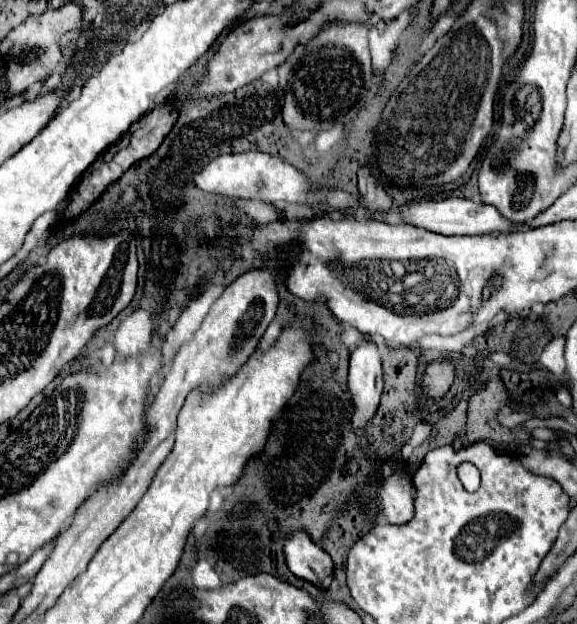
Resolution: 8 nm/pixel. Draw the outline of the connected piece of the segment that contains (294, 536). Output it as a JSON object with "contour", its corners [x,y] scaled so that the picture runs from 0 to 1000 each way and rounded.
{"contour":[[[510,848],[492,864],[492,889],[499,912],[548,941],[568,944],[575,934],[579,902],[565,883],[558,883],[530,851]]]}

